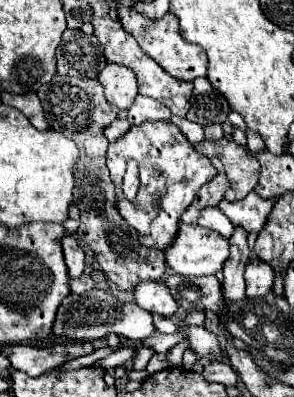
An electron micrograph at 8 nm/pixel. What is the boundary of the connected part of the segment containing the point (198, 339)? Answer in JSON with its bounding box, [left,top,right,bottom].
[186,326,220,356]

